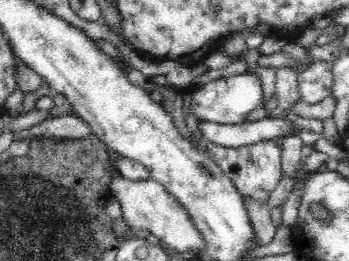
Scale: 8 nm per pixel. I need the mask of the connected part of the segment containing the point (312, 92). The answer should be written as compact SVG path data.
M314 59L299 74L301 99L313 105L331 95L333 86L332 64Z

